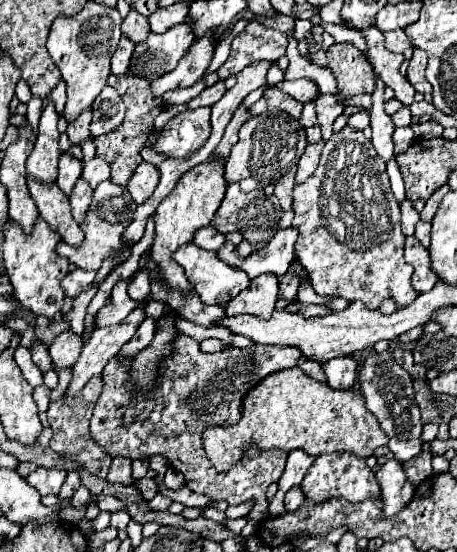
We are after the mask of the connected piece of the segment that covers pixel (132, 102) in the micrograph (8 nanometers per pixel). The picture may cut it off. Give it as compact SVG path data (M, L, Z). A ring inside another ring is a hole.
M125 74L125 76L109 76L107 78L107 84L113 86L121 100L125 102L127 106L127 114L123 118L123 122L109 134L105 136L99 136L95 138L95 144L97 144L97 156L107 160L109 166L111 166L111 180L119 186L125 186L129 176L133 174L133 170L143 162L141 158L141 150L145 146L145 140L147 136L153 132L153 122L155 122L155 116L165 108L163 100L159 96L153 96L151 92L151 82L149 80L141 80L139 76L133 76L133 74Z

